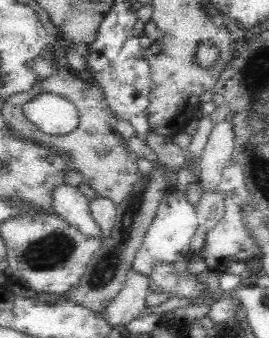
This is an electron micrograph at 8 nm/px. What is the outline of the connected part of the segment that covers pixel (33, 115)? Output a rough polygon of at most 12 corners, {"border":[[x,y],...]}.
{"border":[[56,93],[23,106],[42,132],[65,135],[78,124],[77,107]]}

